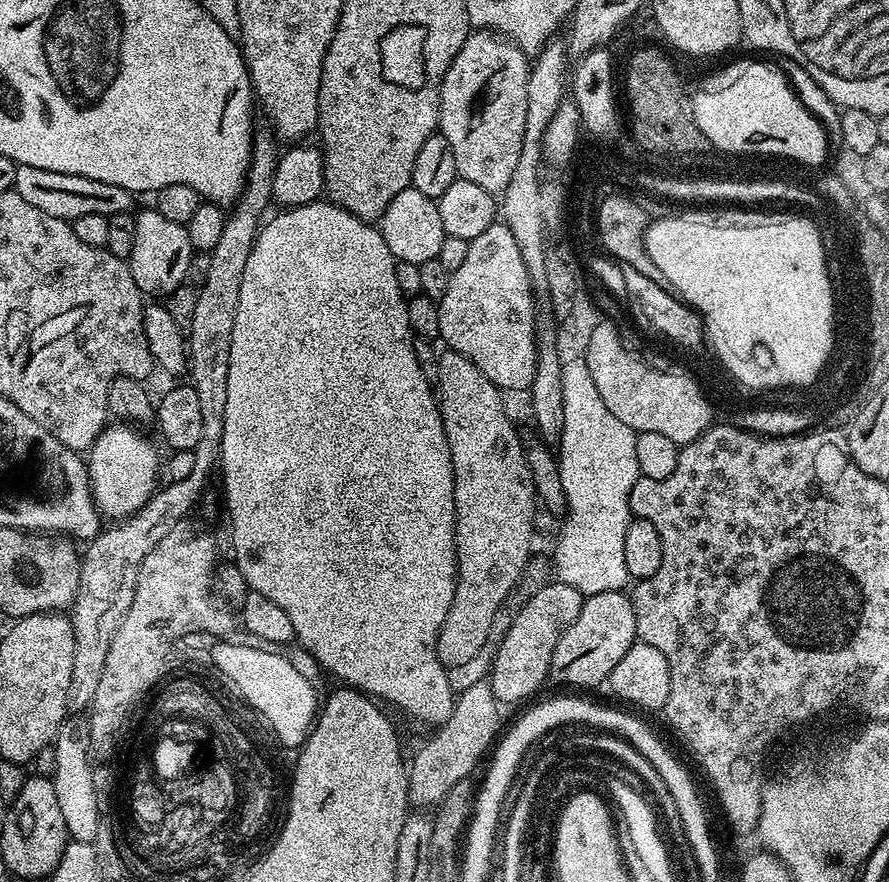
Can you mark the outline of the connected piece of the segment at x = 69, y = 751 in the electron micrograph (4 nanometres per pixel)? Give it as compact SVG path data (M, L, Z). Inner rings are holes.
M72 714L65 719L58 730L54 741L56 762L50 775L54 794L58 794L58 807L62 810L62 818L66 818L68 835L72 840L95 841L96 832L100 829L100 811L94 790L94 767L92 756L88 751L94 744L87 719L80 714Z

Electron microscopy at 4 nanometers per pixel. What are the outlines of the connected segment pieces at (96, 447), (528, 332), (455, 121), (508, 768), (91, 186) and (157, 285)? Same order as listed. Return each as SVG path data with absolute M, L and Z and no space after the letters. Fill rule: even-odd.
M123 422L105 427L100 437L86 453L88 477L92 483L92 497L101 517L121 522L144 507L158 488L156 471L161 471L162 460L156 457L156 448L143 436L143 431ZM113 427L113 428L112 428Z
M503 222L491 224L483 234L478 234L468 242L466 258L458 270L451 272L450 286L442 294L438 310L439 339L445 340L451 351L462 354L494 382L494 386L508 392L527 393L534 382L536 362L535 340L535 298L532 295L530 278L527 277L526 262L522 262L522 253L518 242Z
M477 29L469 33L440 84L439 131L450 143L456 173L461 179L475 182L493 194L503 193L521 158L526 124L526 86L530 72L529 57L520 47L499 33Z
M568 694L572 696L552 696L549 700L537 699L533 708L528 708L512 724L508 733L505 731L499 737L502 741L502 790L511 793L514 788L514 772L518 762L522 761L531 744L536 744L547 732L560 728L563 724L589 724L589 729L603 730L605 733L617 732L625 736L646 759L652 763L654 771L660 775L662 788L673 796L677 812L681 816L681 826L684 828L684 839L692 836L714 836L713 829L708 825L708 816L704 813L704 804L696 793L696 784L692 776L672 757L672 752L639 720L628 712L619 712L616 708L603 708L592 700L583 700L583 695Z
M25 164L17 167L14 191L22 194L22 198L26 198L30 206L69 222L82 218L82 214L102 214L110 217L132 212L134 208L133 193L126 191L122 186L113 186L111 182L98 182L94 178L82 178L74 174L58 174L54 170L38 170L38 166Z
M148 206L145 212L137 211L135 218L138 227L134 237L134 250L127 259L130 274L134 274L134 282L138 282L138 290L145 297L165 298L189 279L188 267L192 264L194 249L187 227L178 222L170 222L170 218L162 218L162 214L158 214L152 206Z

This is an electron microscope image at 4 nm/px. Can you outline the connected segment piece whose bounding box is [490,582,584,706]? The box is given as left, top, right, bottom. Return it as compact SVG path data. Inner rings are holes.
M549 582L542 585L517 609L510 628L497 646L490 673L494 698L501 705L516 704L527 696L537 695L535 692L543 686L544 680L549 679L554 646L558 646L562 634L566 634L566 630L578 618L583 605L584 596L574 590L574 586Z

